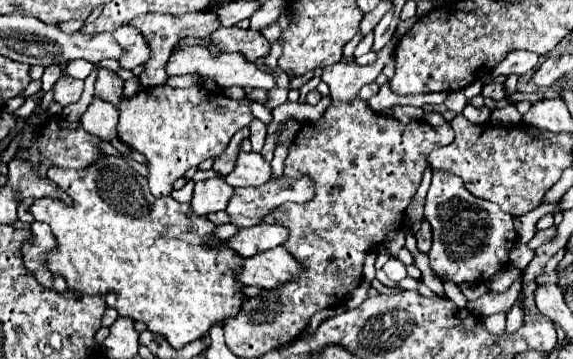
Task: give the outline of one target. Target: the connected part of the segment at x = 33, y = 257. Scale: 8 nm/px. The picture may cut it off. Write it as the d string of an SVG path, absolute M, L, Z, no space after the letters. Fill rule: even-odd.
M33 222L31 224L31 234L33 239L25 242L22 248L23 262L27 266L27 270L37 278L39 284L43 284L45 288L55 288L53 286L53 274L47 270L47 252L55 246L55 238L49 230L49 226L45 226L43 222Z

